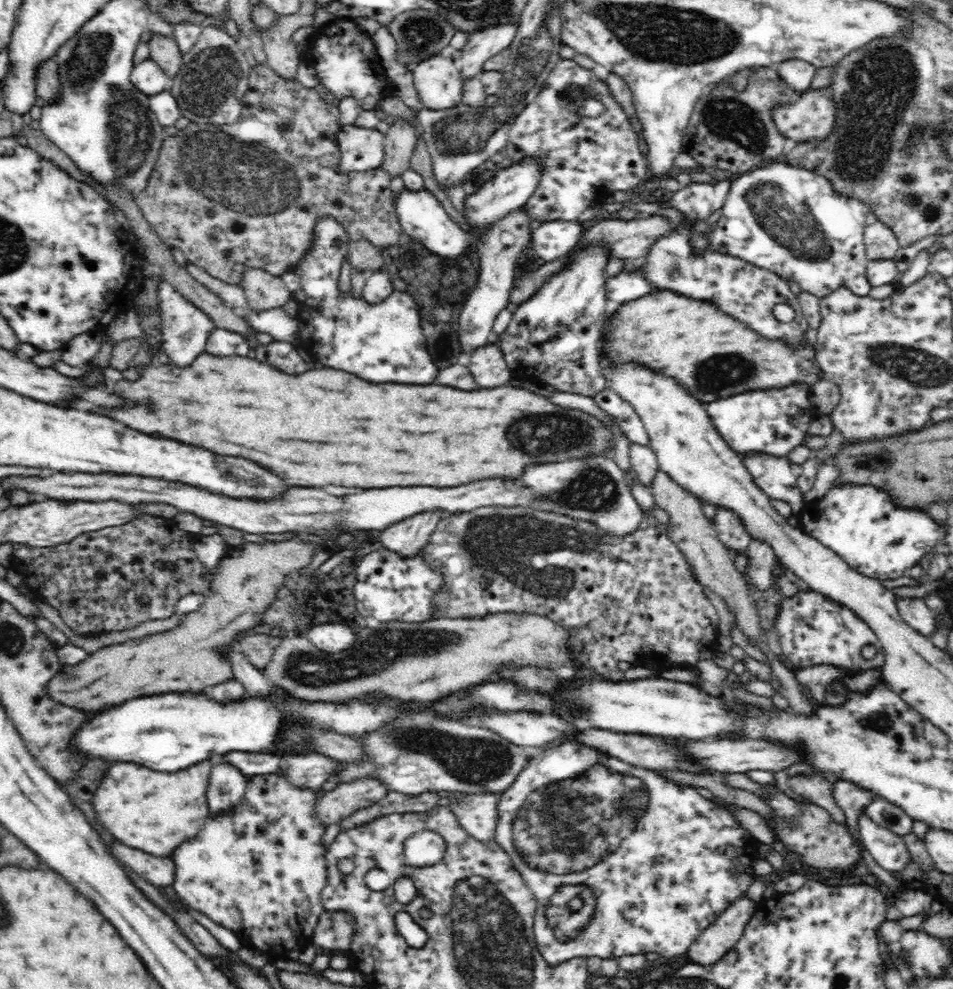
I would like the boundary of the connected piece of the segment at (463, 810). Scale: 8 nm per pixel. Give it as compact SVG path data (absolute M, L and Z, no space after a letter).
M464 792L463 795L452 795L448 808L458 817L460 826L470 836L480 842L494 839L498 811L496 806L500 794L493 792Z

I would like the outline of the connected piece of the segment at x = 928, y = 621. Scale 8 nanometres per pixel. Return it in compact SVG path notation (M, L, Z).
M899 597L897 609L904 622L922 635L930 637L936 630L936 611L924 603L923 598Z

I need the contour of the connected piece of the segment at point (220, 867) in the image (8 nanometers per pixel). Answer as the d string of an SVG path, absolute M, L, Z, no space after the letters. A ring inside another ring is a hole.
M281 772L251 777L242 800L230 814L210 816L202 832L190 842L180 844L172 854L176 867L172 887L180 901L240 938L249 938L251 947L270 958L312 945L312 935L324 910L320 894L328 876L327 847L322 847L326 826L314 816L316 800L322 798L323 792L323 789L290 785L288 777Z

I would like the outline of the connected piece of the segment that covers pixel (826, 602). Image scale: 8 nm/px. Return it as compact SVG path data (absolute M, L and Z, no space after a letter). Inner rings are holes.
M799 591L793 597L784 598L780 602L780 610L776 616L776 630L783 650L783 656L792 662L795 668L806 668L806 666L816 666L816 664L835 664L845 670L850 670L849 674L866 672L872 668L881 669L884 666L884 649L875 635L875 632L848 607L836 603L829 597L820 594L813 594L812 591ZM865 644L874 645L877 653L873 659L862 657L862 646Z

